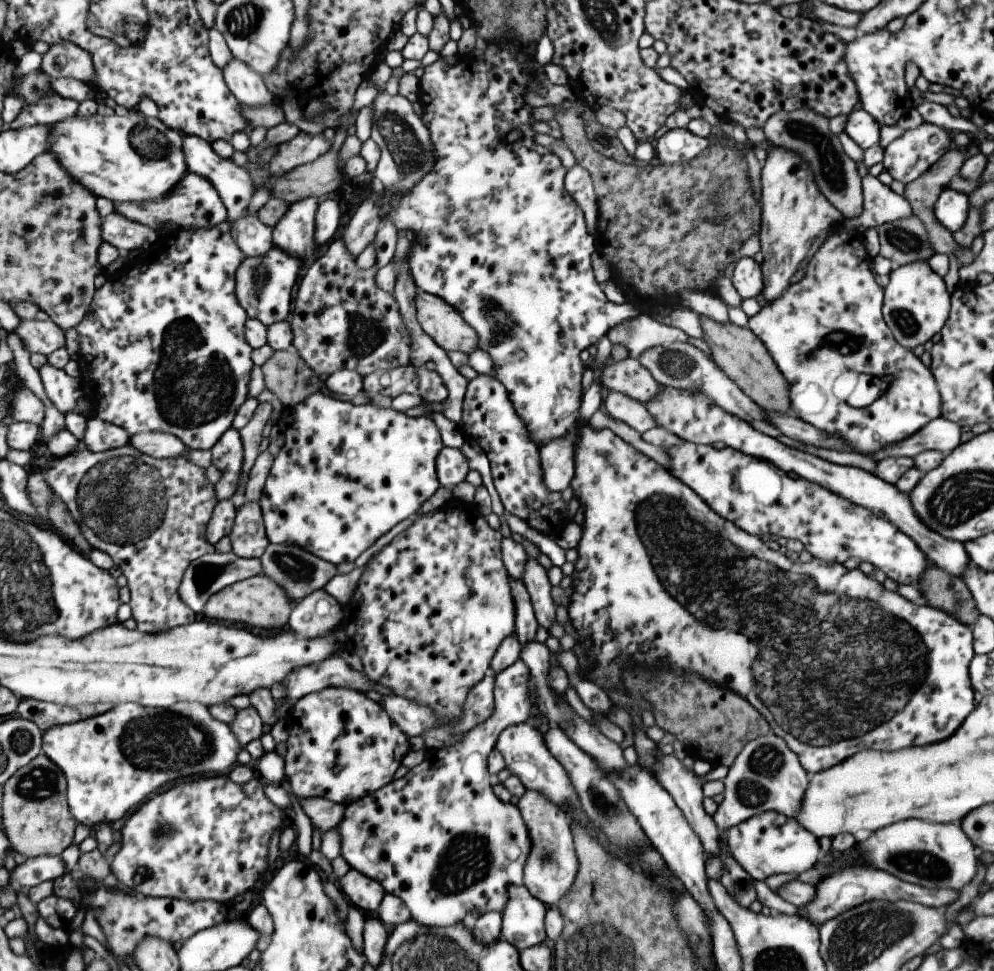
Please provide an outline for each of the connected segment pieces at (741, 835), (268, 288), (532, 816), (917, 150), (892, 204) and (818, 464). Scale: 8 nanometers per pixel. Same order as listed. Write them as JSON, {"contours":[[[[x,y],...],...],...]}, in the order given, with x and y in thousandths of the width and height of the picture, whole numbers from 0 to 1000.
{"contours":[[[[770,835],[757,840],[730,857],[733,880],[759,907],[769,907],[778,900],[806,900],[825,884],[823,863],[806,853],[799,842],[792,842],[783,836]]],[[[273,253],[265,264],[255,266],[246,264],[236,278],[236,307],[240,315],[248,322],[249,329],[261,330],[265,336],[285,331],[293,319],[293,297],[299,295],[299,281],[305,270],[289,264],[283,255]]],[[[527,814],[519,830],[534,865],[530,886],[526,889],[525,911],[534,923],[551,935],[558,932],[574,915],[580,898],[580,883],[576,873],[572,842],[566,832],[554,828],[548,820],[538,814]]],[[[929,127],[923,132],[911,134],[888,152],[887,173],[907,189],[919,187],[927,181],[940,167],[943,167],[957,152],[956,136],[935,127]]],[[[873,178],[865,185],[867,189],[867,215],[862,225],[849,226],[847,231],[864,239],[875,233],[886,232],[888,228],[918,221],[914,209],[902,201],[882,182]]],[[[661,395],[661,398],[663,398],[663,406],[649,416],[653,428],[659,435],[659,440],[667,441],[674,447],[679,447],[686,454],[701,458],[726,455],[729,460],[771,474],[788,486],[798,486],[800,490],[808,491],[808,494],[822,498],[822,501],[846,511],[848,515],[853,515],[856,519],[871,523],[879,530],[886,527],[888,532],[899,540],[902,546],[906,546],[919,556],[935,580],[941,581],[957,593],[967,595],[969,589],[973,587],[973,583],[977,582],[968,559],[949,554],[943,548],[935,546],[919,527],[914,511],[904,507],[898,498],[888,496],[886,492],[864,482],[835,477],[820,469],[788,458],[782,452],[762,445],[748,433],[743,433],[741,428],[729,423],[725,418],[721,418],[717,412],[709,408],[709,404],[705,406],[705,404],[697,404],[693,400],[681,402],[681,400],[673,400],[673,398],[665,395]]]]}

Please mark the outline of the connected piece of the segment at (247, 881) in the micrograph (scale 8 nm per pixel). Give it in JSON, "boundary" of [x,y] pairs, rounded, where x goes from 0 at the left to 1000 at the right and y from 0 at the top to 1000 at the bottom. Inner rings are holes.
{"boundary":[[[256,798],[251,805],[246,807],[234,806],[229,799],[208,799],[200,800],[192,803],[190,806],[182,807],[182,809],[175,809],[170,812],[168,816],[162,816],[150,822],[134,835],[131,840],[124,847],[121,853],[122,864],[120,866],[122,872],[112,884],[110,890],[111,899],[134,919],[140,919],[144,923],[156,923],[164,925],[178,925],[178,927],[188,927],[189,929],[196,929],[196,927],[214,927],[229,933],[238,926],[246,924],[251,916],[256,916],[262,904],[260,903],[263,894],[266,893],[266,888],[269,886],[269,869],[271,863],[277,855],[283,854],[285,850],[289,849],[285,835],[278,829],[275,829],[265,817],[265,809],[261,806],[261,800]]]}

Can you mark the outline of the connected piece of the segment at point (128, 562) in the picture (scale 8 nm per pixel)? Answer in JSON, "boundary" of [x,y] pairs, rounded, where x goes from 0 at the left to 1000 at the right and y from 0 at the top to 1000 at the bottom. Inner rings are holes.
{"boundary":[[[79,457],[67,470],[53,471],[45,476],[40,486],[53,509],[69,525],[91,564],[106,568],[126,593],[131,610],[131,635],[140,651],[166,651],[190,643],[199,635],[182,620],[178,606],[186,586],[194,577],[204,571],[214,570],[213,561],[206,556],[206,545],[219,515],[214,507],[214,498],[206,491],[205,482],[196,480],[185,471],[155,473],[130,458],[95,467]]]}

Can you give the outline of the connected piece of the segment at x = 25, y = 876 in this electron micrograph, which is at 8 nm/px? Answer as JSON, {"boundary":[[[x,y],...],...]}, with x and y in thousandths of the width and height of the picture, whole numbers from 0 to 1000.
{"boundary":[[[61,882],[29,883],[9,897],[9,910],[13,915],[31,915],[45,906],[53,906],[65,898],[65,888]]]}

